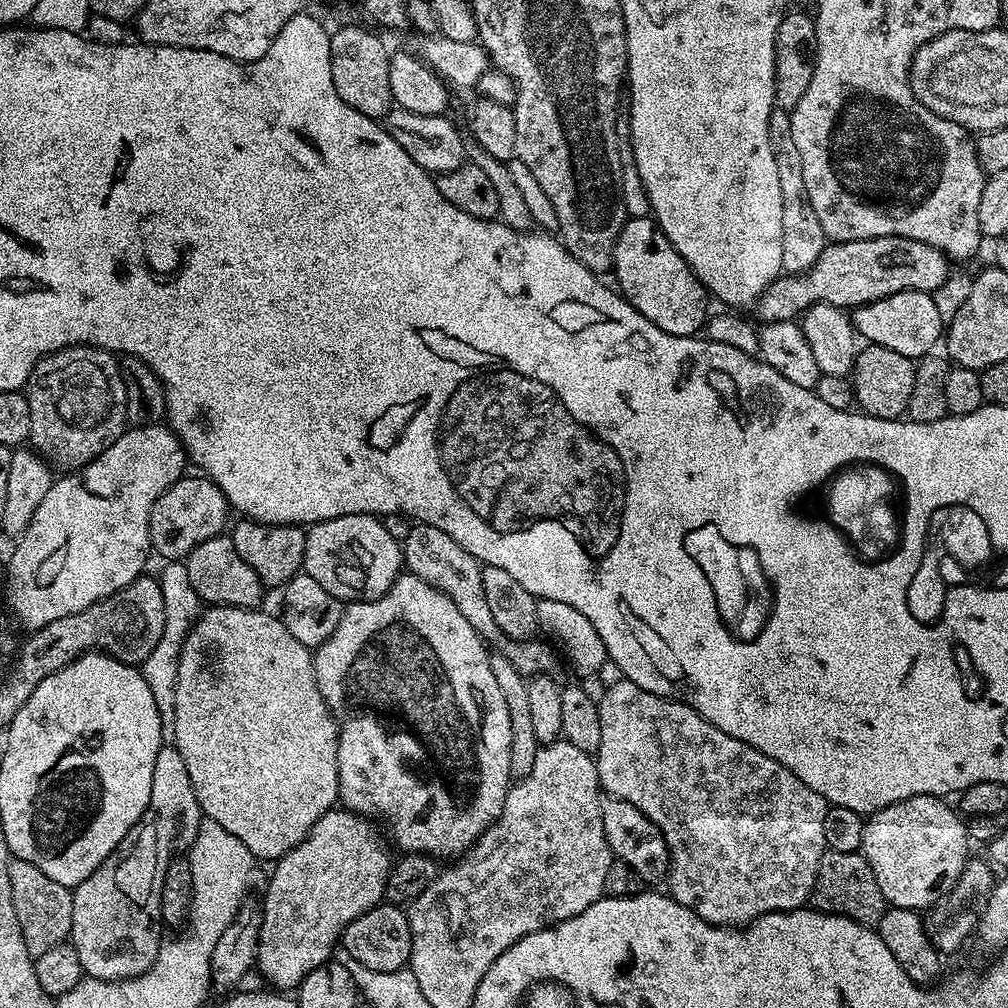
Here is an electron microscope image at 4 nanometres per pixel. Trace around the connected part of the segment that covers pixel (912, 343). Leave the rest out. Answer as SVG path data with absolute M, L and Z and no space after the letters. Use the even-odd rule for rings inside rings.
M899 292L872 304L862 304L851 313L852 327L865 341L898 350L903 356L927 356L939 340L941 343L946 328L946 320L940 317L940 308L932 300L935 299L926 292Z

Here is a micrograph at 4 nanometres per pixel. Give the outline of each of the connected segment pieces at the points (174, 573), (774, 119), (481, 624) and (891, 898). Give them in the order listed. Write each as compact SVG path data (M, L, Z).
M168 562L163 567L164 569L158 572L158 579L162 586L166 626L162 626L162 638L158 638L158 646L150 650L150 658L146 658L144 663L139 665L139 670L146 678L146 686L150 686L150 694L154 694L154 706L158 706L158 718L162 718L162 738L165 742L172 742L174 741L174 686L178 686L178 662L184 639L202 611L202 601L194 586L190 586L190 574L183 563Z
M774 110L768 123L768 137L774 152L774 166L778 168L778 187L782 192L782 269L788 274L804 274L818 262L826 247L826 237L814 206L806 194L806 182L802 178L802 158L798 146L794 146L794 134L790 130L787 111Z
M422 523L409 527L408 536L402 542L402 551L403 567L411 575L422 578L422 582L442 590L442 594L446 594L446 598L450 598L450 602L458 606L460 613L466 614L466 622L474 626L481 640L493 642L492 640L501 639L498 622L494 622L494 614L490 614L490 606L486 606L486 594L482 590L481 561L474 559L462 546L458 546L458 542L450 538L450 534L438 530L438 526Z
M911 796L902 802L879 808L864 820L859 851L866 858L870 870L874 870L874 878L878 878L878 890L882 890L885 901L891 907L931 909L947 892L954 890L964 865L968 863L970 837L965 821L958 815L955 807L947 808L944 804L947 803L938 796Z

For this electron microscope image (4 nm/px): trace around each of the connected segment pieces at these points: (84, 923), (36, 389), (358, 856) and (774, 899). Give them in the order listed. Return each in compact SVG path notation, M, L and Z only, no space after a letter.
M136 824L126 834L126 838L122 838L122 842L119 846L98 866L98 870L94 870L94 874L90 874L90 878L86 878L82 883L76 885L72 893L74 918L72 919L70 943L78 950L81 969L83 969L91 979L129 980L131 976L142 975L142 973L152 965L162 943L162 935L160 936L160 928L162 929L162 907L160 908L160 903L164 900L164 887L166 887L166 881L160 877L160 872L156 872L156 836L152 836L152 828L139 828Z
M77 344L71 348L59 348L56 352L51 352L49 356L44 356L36 363L34 370L28 376L26 395L30 406L30 434L28 440L31 447L36 455L43 456L53 469L64 468L60 470L65 473L75 472L77 468L85 468L90 461L98 458L98 454L102 454L102 450L110 447L125 432L126 425L129 423L128 411L126 410L126 386L122 382L120 360L113 353L107 352L105 348L93 348L87 344Z
M333 810L322 814L322 818L318 818L318 822L314 822L311 832L308 833L302 842L298 842L298 846L294 846L279 860L275 861L272 877L268 880L268 889L264 892L264 904L262 903L262 915L260 917L260 941L258 942L258 950L256 951L255 967L260 968L260 972L269 980L271 987L276 990L288 990L284 988L299 989L300 983L316 968L321 968L333 959L332 951L338 948L341 943L346 926L350 922L354 922L354 918L358 918L362 914L366 914L377 904L384 900L384 891L388 885L388 874L390 871L390 860L388 864L388 852L384 849L384 844L380 841L380 836L371 828L373 825L369 823L365 817L347 810Z
M619 680L617 684L609 684L604 689L604 696L599 702L600 717L602 718L602 742L594 753L596 773L600 779L600 787L609 797L630 802L654 826L658 826L664 834L664 841L668 847L668 874L666 877L667 895L686 906L698 918L707 924L721 926L743 926L764 916L767 912L793 912L796 908L803 908L809 903L813 888L816 887L818 866L822 862L826 845L823 838L823 823L829 810L829 803L823 800L802 778L790 774L786 766L774 762L774 758L766 758L754 746L746 746L746 742L738 742L738 738L730 738L718 726L706 722L688 704L680 700L668 700L665 696L650 694L629 680Z

